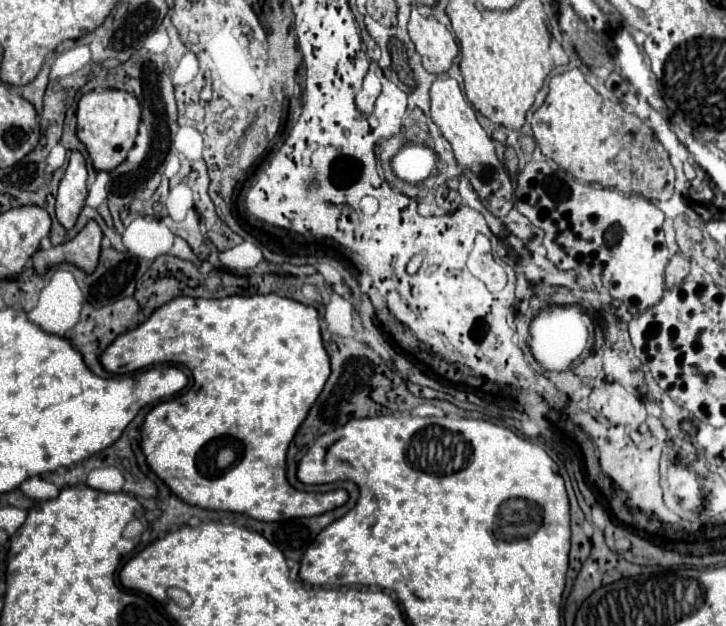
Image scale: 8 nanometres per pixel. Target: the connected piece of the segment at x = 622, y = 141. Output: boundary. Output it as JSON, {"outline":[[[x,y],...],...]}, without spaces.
{"outline":[[[569,69],[551,77],[549,95],[545,103],[533,113],[531,119],[535,139],[541,147],[541,153],[553,159],[559,167],[571,173],[583,183],[597,183],[601,187],[613,187],[623,195],[641,195],[651,201],[667,201],[673,195],[675,173],[669,163],[669,157],[663,145],[657,141],[653,131],[635,115],[625,113],[623,107],[615,101],[605,101],[583,77],[579,69]]]}

